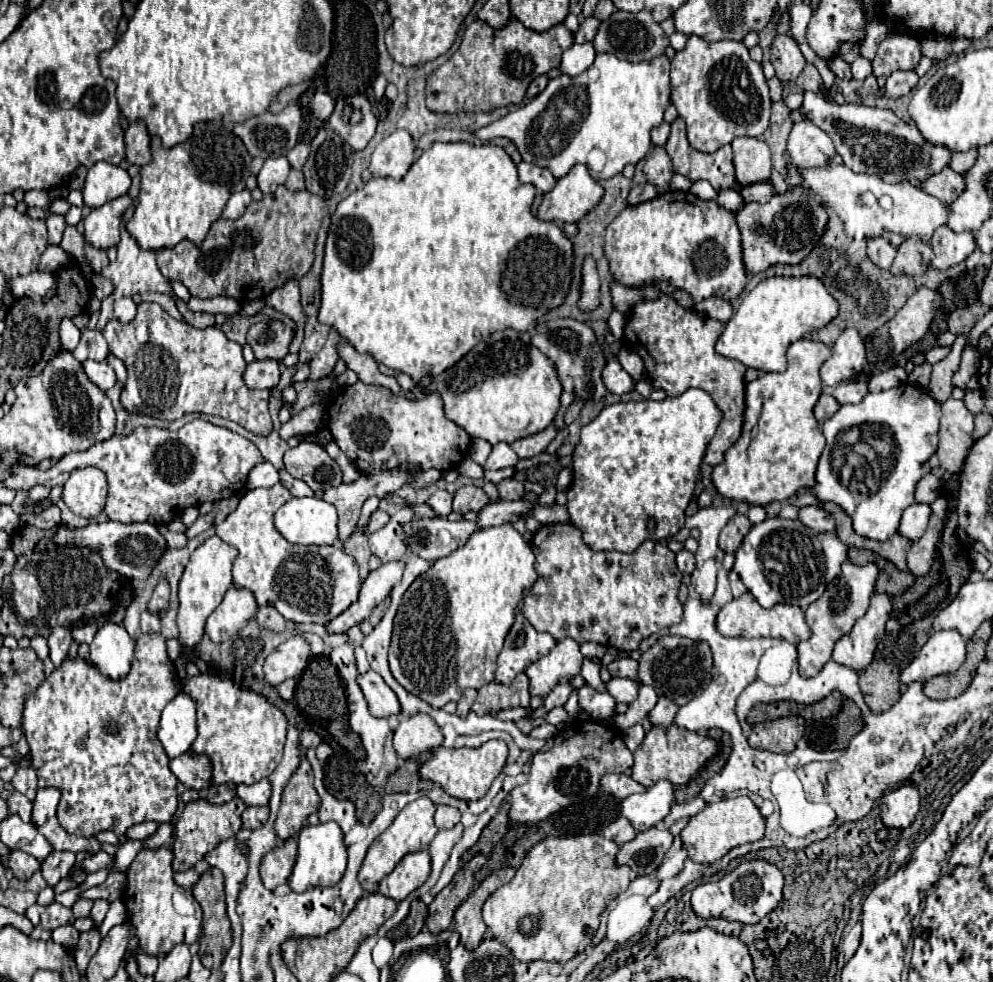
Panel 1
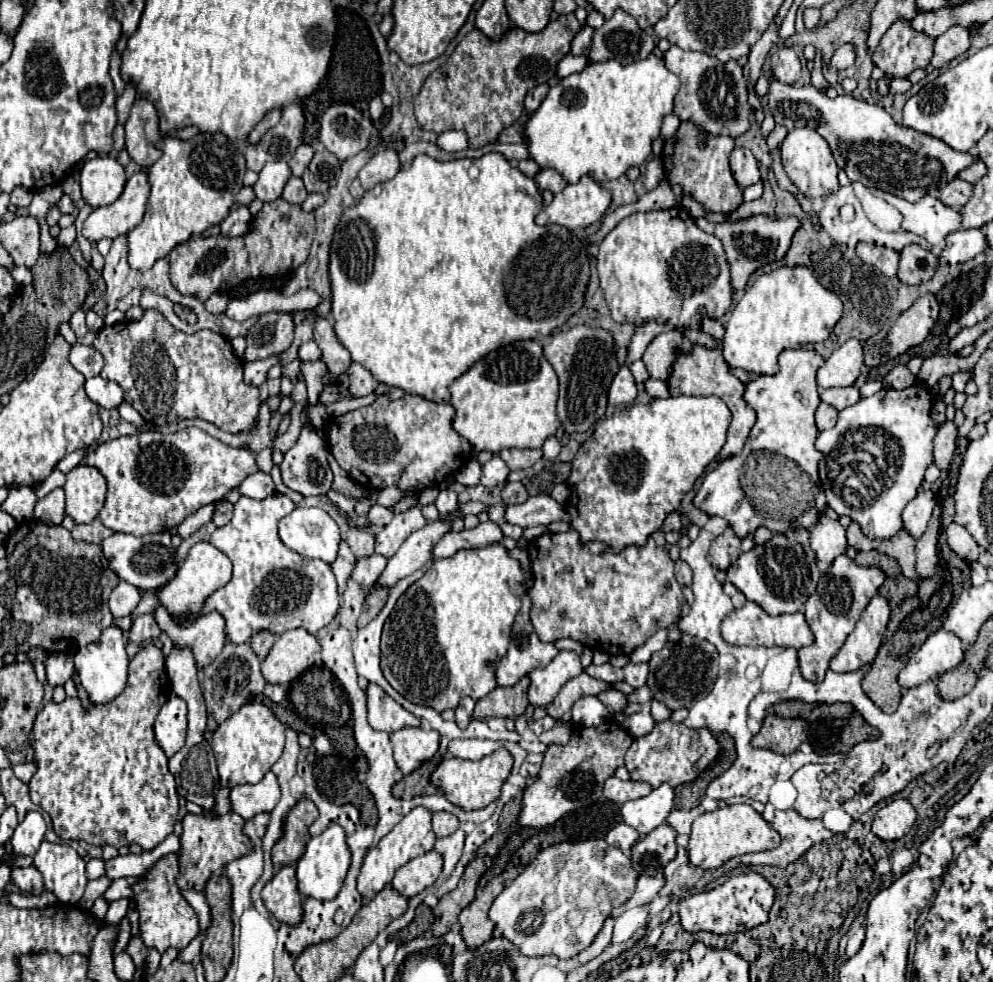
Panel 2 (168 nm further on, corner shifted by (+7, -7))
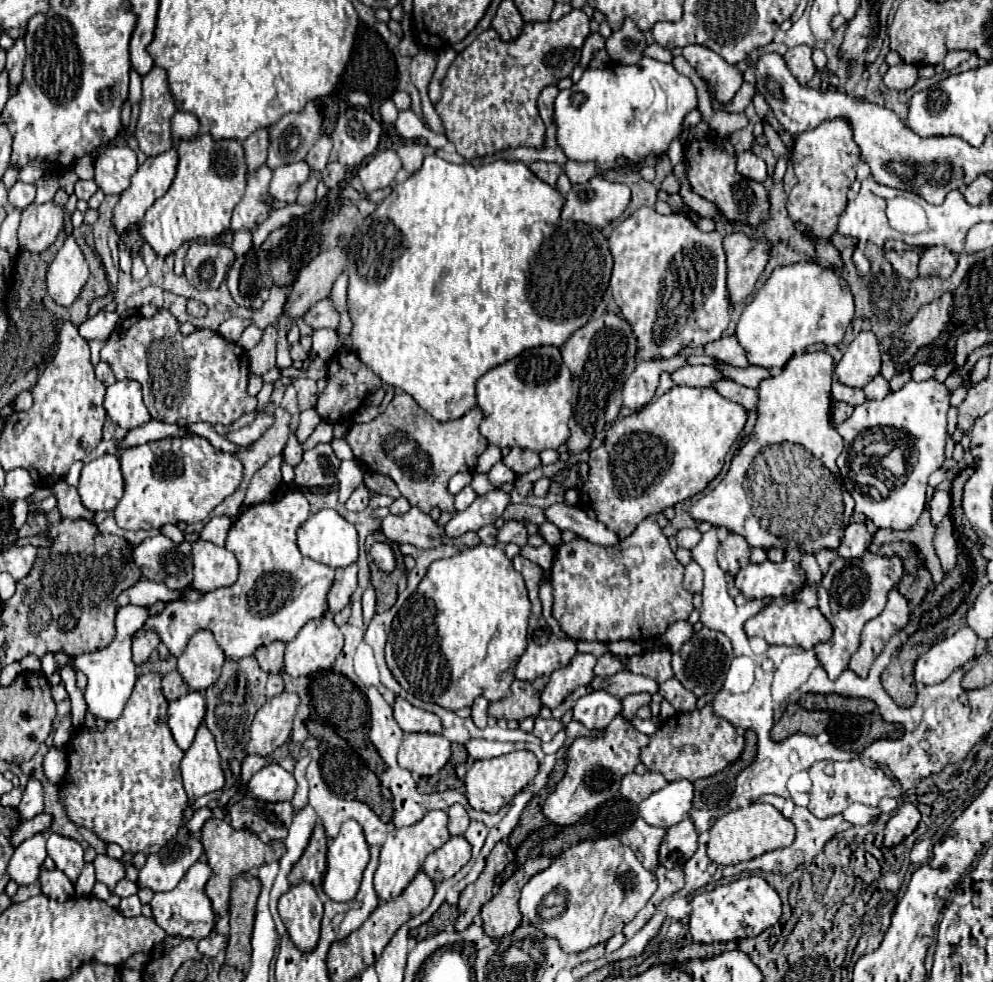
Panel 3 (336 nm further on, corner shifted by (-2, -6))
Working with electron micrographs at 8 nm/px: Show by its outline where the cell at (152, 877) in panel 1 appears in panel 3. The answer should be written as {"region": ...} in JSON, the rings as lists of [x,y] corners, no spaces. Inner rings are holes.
{"region":[[[199,861],[183,881],[171,891],[171,893],[155,893],[151,907],[153,907],[153,917],[161,929],[165,929],[169,935],[181,935],[181,937],[191,937],[195,941],[209,937],[213,927],[215,927],[215,911],[211,907],[211,901],[205,893],[207,881],[213,877],[213,869],[207,865],[207,861]]]}

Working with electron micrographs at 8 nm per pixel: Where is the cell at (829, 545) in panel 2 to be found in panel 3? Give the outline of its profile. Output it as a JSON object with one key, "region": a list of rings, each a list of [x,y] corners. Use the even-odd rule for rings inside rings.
{"region":[[[851,523],[845,529],[845,535],[841,539],[841,547],[837,551],[841,557],[859,559],[859,557],[863,557],[863,553],[867,551],[869,545],[871,545],[871,533],[867,531],[867,527],[863,523]]]}

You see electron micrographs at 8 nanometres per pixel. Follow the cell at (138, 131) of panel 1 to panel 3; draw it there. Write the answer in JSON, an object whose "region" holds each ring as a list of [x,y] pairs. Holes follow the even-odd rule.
{"region":[[[153,67],[143,77],[141,113],[139,113],[137,131],[135,131],[139,149],[147,157],[159,155],[171,147],[173,113],[175,113],[175,105],[167,83],[167,73],[161,67]]]}

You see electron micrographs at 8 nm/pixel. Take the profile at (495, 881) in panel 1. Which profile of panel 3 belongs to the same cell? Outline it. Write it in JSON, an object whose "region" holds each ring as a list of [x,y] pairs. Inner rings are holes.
{"region":[[[533,857],[527,859],[509,881],[505,881],[499,889],[499,893],[481,909],[483,917],[483,929],[489,937],[501,939],[505,935],[511,935],[519,923],[521,923],[521,911],[519,911],[519,893],[523,885],[539,871],[547,869],[553,863],[551,857]]]}

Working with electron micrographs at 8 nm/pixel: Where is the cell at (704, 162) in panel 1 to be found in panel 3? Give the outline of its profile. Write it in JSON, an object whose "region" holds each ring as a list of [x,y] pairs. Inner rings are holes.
{"region":[[[709,137],[703,141],[687,143],[685,159],[689,163],[689,183],[693,191],[707,201],[713,201],[715,207],[727,221],[741,221],[751,227],[759,227],[769,217],[769,193],[763,183],[751,181],[735,171],[735,155],[721,151]]]}

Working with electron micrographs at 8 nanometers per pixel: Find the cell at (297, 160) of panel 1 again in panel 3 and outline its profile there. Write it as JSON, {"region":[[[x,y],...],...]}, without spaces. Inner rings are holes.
{"region":[[[323,135],[313,147],[311,151],[307,153],[307,163],[311,165],[313,171],[323,171],[325,165],[327,165],[327,157],[329,157],[329,151],[331,151],[331,139],[327,135]]]}

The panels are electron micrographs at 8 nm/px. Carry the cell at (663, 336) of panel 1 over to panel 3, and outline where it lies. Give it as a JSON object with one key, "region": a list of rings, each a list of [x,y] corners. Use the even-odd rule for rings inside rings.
{"region":[[[719,381],[719,383],[713,385],[713,387],[719,389],[719,393],[723,393],[723,397],[727,397],[727,399],[743,405],[747,411],[757,407],[757,391],[755,391],[755,389],[743,387],[743,385],[733,383],[733,381]]]}

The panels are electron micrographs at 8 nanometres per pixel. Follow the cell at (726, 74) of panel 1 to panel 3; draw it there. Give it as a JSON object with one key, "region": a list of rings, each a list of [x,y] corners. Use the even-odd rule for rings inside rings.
{"region":[[[687,45],[683,47],[683,57],[707,81],[709,89],[715,89],[719,103],[729,101],[735,95],[735,89],[739,89],[743,83],[743,75],[739,73],[737,65],[729,65],[709,47]]]}

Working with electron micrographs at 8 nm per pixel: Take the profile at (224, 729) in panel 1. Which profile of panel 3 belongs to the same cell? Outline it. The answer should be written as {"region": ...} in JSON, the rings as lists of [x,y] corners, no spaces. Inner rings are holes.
{"region":[[[279,693],[257,711],[251,725],[251,739],[247,745],[247,753],[253,755],[269,755],[277,747],[281,747],[293,729],[293,717],[299,707],[297,693]]]}

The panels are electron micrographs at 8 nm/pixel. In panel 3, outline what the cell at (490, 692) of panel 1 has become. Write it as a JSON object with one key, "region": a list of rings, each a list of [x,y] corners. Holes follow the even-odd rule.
{"region":[[[545,677],[535,681],[513,681],[513,693],[497,703],[489,705],[489,715],[495,719],[515,719],[523,721],[527,717],[537,717],[541,711],[541,691],[545,687]]]}

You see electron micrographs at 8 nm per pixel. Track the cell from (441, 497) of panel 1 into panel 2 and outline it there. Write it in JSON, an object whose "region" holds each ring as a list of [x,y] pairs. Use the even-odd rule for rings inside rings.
{"region":[[[440,490],[434,506],[438,508],[438,512],[444,516],[448,512],[452,512],[456,506],[458,506],[458,498],[456,498],[456,492],[452,490]]]}

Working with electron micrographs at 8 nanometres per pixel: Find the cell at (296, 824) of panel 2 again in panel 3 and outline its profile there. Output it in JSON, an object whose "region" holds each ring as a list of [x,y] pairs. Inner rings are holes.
{"region":[[[317,823],[307,851],[303,853],[303,857],[299,859],[299,863],[293,867],[289,875],[289,883],[299,885],[307,881],[313,887],[319,887],[323,881],[325,869],[327,869],[327,835],[323,831],[323,825]]]}

